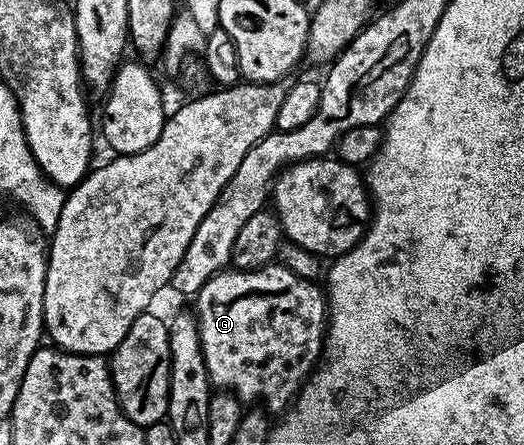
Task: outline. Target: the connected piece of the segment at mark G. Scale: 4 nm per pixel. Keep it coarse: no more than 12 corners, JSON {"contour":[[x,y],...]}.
{"contour":[[279,263],[193,300],[212,385],[282,413],[320,363],[324,289]]}

